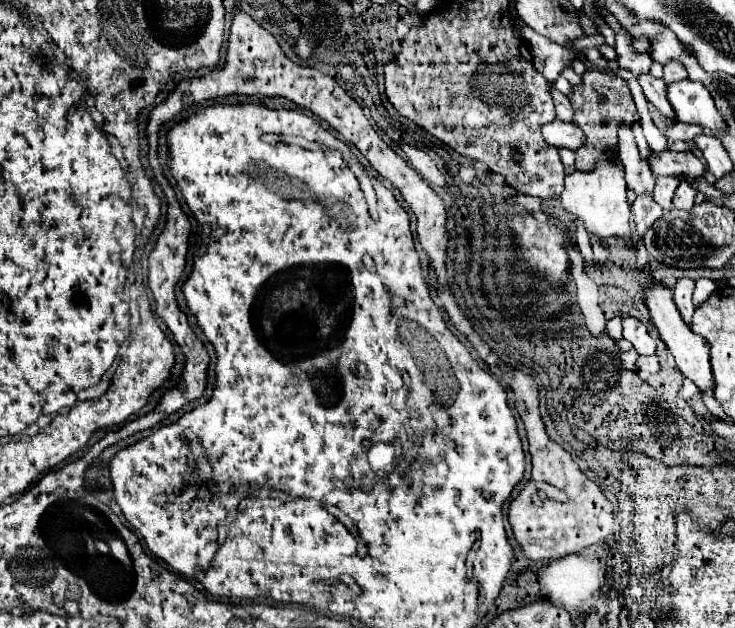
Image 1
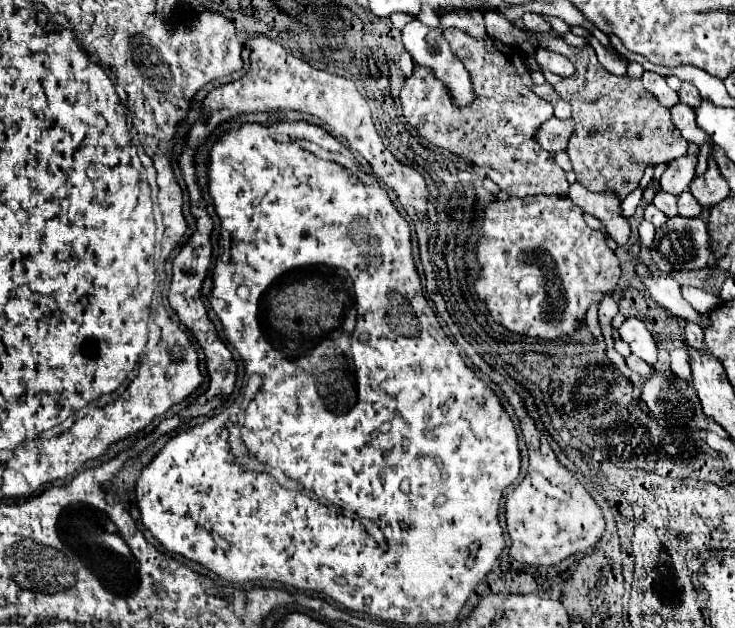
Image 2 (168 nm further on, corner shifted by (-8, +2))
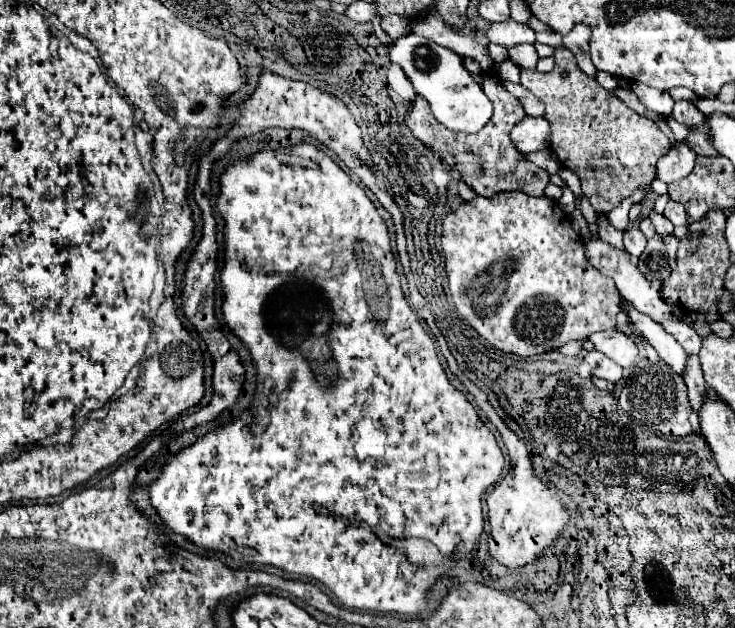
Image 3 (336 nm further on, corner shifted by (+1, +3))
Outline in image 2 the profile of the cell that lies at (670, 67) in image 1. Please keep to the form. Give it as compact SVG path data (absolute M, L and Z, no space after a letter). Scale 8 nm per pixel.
M683 81L683 83L681 83L681 89L679 89L679 99L681 99L683 103L687 103L689 107L697 107L697 105L701 103L701 97L699 97L697 87L695 87L693 83L689 83L689 81Z

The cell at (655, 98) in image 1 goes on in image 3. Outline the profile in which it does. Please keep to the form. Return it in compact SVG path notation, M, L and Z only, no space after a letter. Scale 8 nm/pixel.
M690 132L686 140L688 140L688 146L692 146L692 150L696 154L700 154L700 156L718 156L718 152L714 150L714 146L712 146L712 142L710 142L710 138L706 134Z

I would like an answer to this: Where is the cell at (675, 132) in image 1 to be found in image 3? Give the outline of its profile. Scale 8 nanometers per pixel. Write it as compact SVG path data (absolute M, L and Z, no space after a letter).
M556 48L554 52L554 70L548 74L542 74L538 70L520 70L520 82L526 90L530 90L536 98L540 98L546 104L546 114L544 118L550 122L550 148L558 156L560 164L568 166L572 172L578 174L582 192L598 212L610 212L616 208L622 200L630 198L634 190L642 188L644 194L650 194L650 184L656 180L656 170L654 164L658 158L662 158L670 150L670 140L668 136L654 124L654 120L640 116L632 112L622 100L618 100L610 90L602 88L596 78L586 76L578 66L570 50L566 48Z

